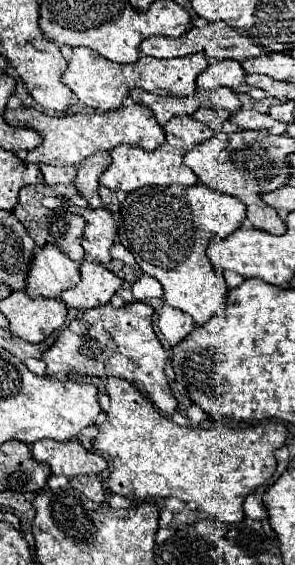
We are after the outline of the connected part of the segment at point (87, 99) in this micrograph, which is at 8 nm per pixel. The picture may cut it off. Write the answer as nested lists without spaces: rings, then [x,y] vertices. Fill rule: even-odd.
[[[72,47],[72,59],[68,61],[68,69],[62,75],[62,81],[72,89],[80,103],[96,109],[96,111],[114,111],[122,107],[122,101],[128,97],[128,91],[134,87],[142,87],[150,93],[158,95],[174,95],[186,97],[196,89],[196,77],[202,69],[206,69],[208,61],[202,53],[192,53],[176,59],[154,59],[140,55],[136,63],[120,65],[104,59],[90,47]]]

